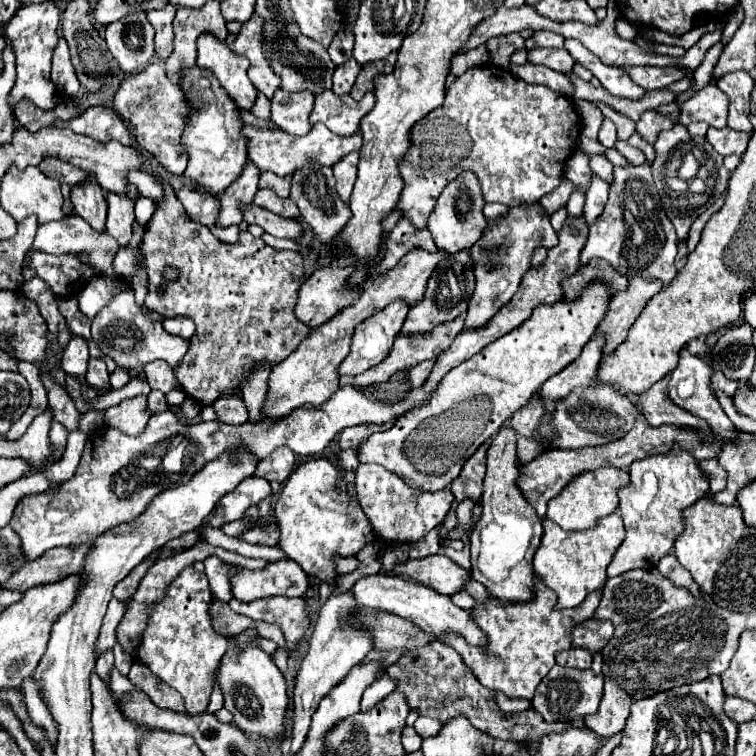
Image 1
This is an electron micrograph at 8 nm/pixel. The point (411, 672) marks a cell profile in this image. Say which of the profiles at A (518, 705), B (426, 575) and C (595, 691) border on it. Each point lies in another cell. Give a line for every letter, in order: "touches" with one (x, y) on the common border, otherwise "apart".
A: touches (508, 713)
B: apart
C: touches (545, 719)

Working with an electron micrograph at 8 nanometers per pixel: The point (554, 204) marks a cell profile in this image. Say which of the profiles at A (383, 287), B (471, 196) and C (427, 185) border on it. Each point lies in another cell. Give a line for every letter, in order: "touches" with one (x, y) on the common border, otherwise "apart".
A: apart
B: apart
C: touches (552, 190)

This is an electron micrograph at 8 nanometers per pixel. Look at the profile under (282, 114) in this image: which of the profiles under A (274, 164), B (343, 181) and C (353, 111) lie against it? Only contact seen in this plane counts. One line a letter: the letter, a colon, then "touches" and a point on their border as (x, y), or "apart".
A: touches (292, 134)
B: apart
C: touches (312, 110)

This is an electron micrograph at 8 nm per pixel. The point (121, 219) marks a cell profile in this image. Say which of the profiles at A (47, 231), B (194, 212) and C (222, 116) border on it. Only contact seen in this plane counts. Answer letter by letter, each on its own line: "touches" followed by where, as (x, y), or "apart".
A: touches (113, 238)
B: apart
C: apart

